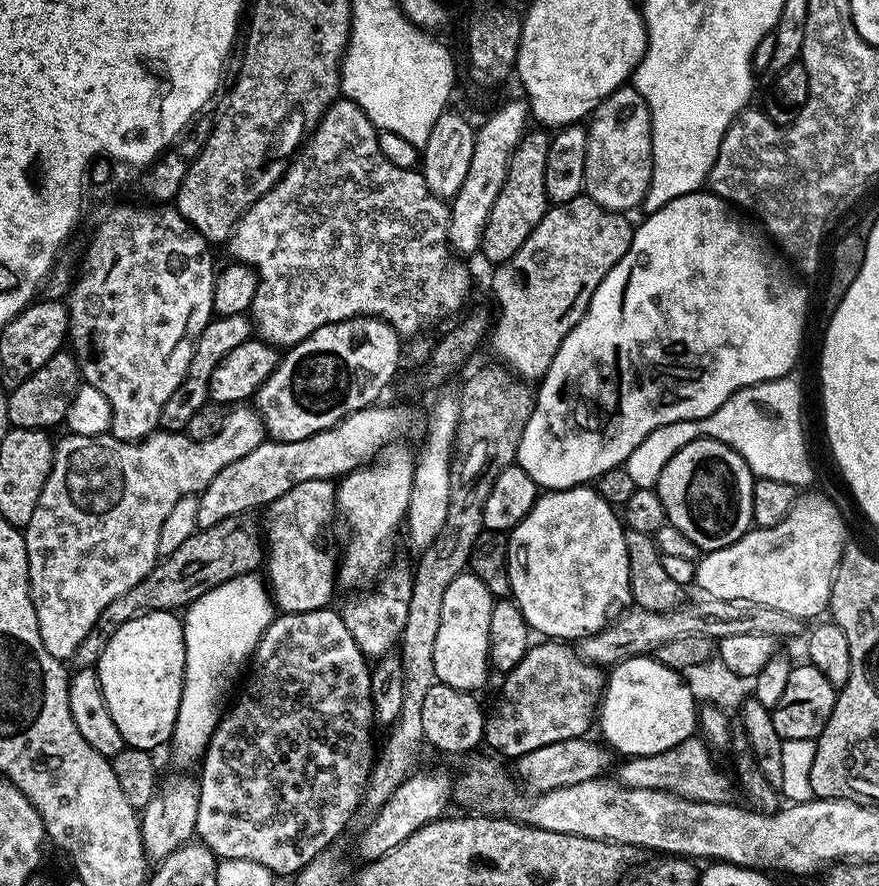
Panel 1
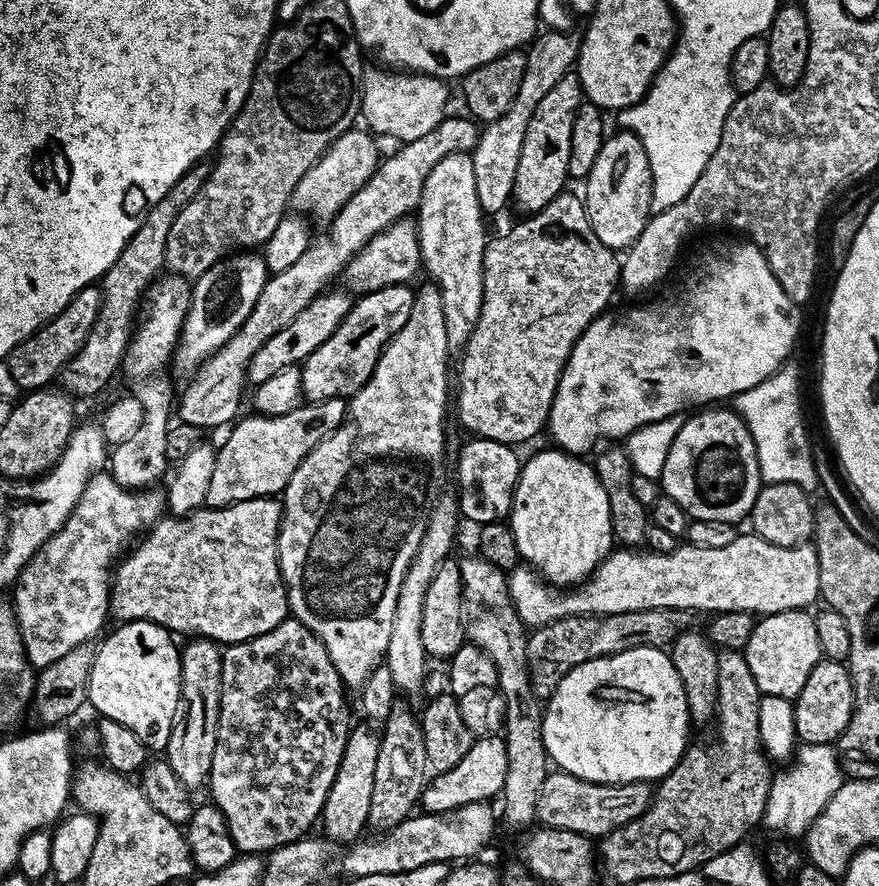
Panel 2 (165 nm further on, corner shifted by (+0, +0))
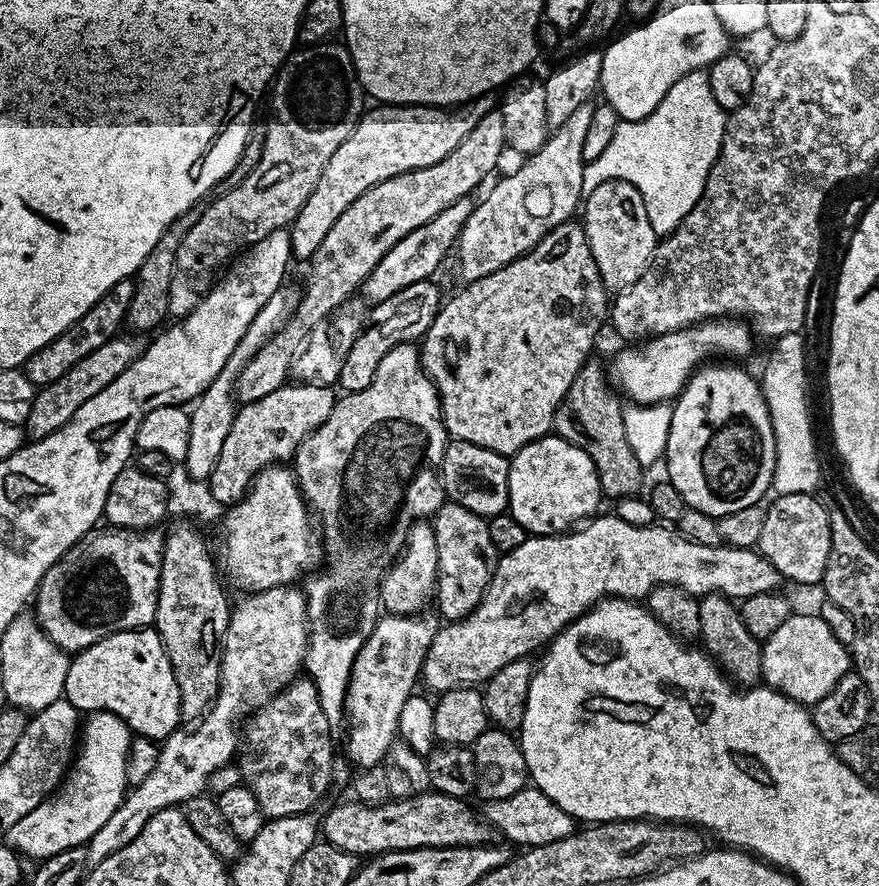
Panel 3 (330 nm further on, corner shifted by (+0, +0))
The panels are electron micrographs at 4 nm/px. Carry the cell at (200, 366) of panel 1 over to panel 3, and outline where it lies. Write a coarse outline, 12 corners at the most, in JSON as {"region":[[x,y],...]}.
{"region":[[499,111],[432,166],[346,206],[299,304],[236,375],[246,405],[289,379],[298,342],[410,230],[495,170]]}

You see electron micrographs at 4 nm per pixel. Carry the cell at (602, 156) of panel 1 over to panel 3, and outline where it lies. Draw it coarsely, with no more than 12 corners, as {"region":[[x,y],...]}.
{"region":[[630,182],[582,200],[605,289],[628,288],[658,243]]}

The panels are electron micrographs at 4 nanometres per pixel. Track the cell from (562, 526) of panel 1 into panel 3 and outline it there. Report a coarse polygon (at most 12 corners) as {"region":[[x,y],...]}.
{"region":[[549,434],[508,460],[507,511],[533,536],[597,515],[590,454]]}

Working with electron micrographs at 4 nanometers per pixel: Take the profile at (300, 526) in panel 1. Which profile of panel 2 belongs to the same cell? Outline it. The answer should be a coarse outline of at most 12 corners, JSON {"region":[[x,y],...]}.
{"region":[[271,496],[165,515],[111,615],[240,644],[290,616]]}

